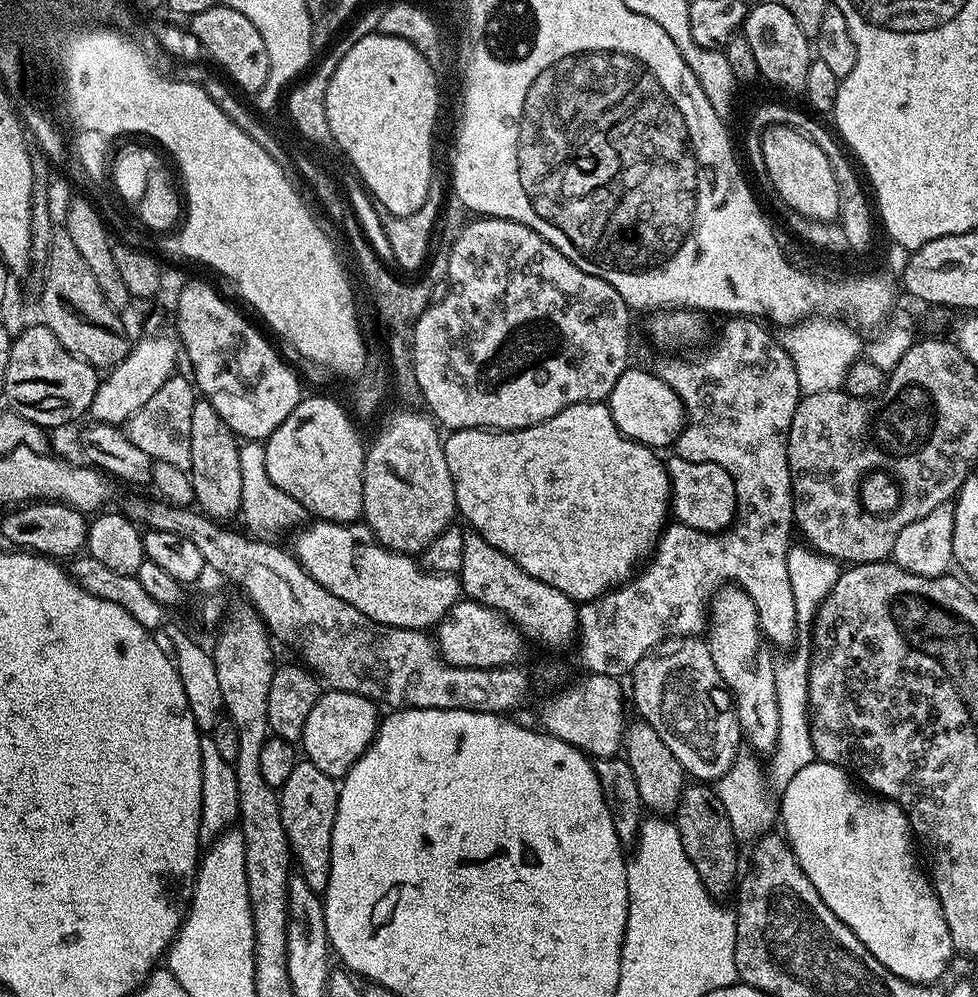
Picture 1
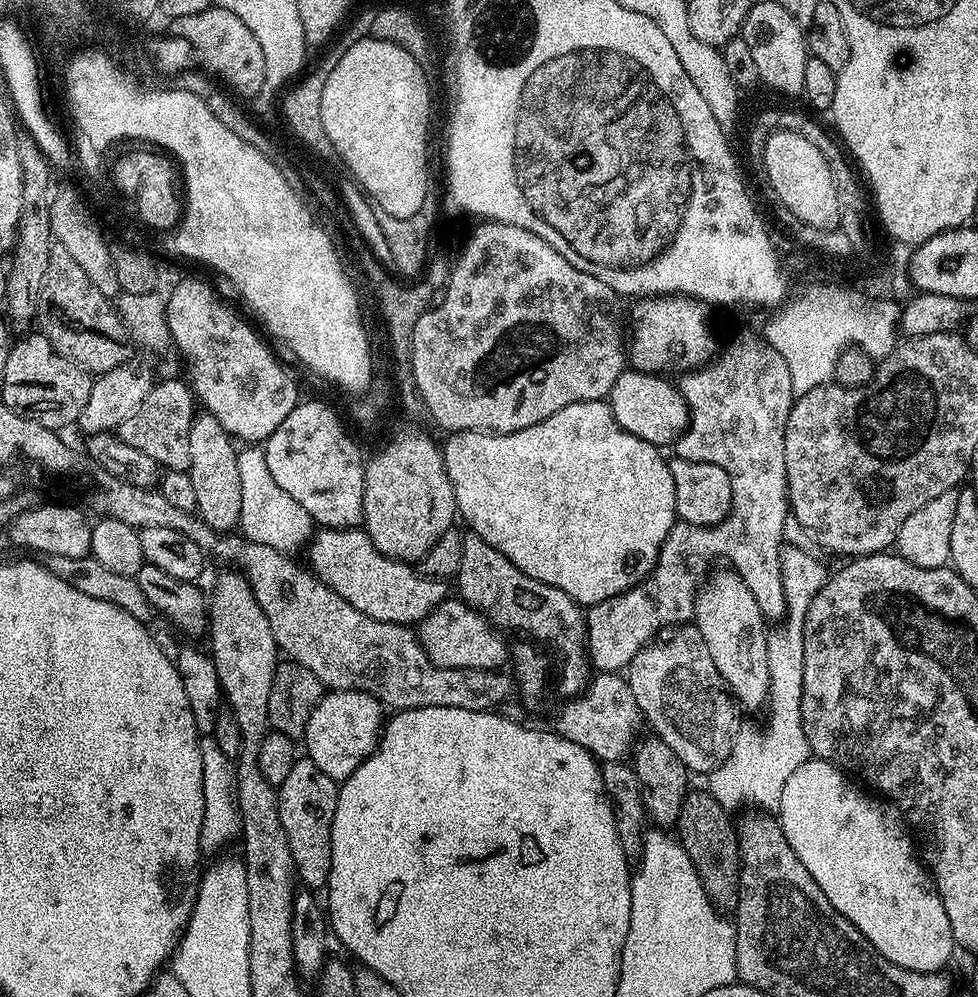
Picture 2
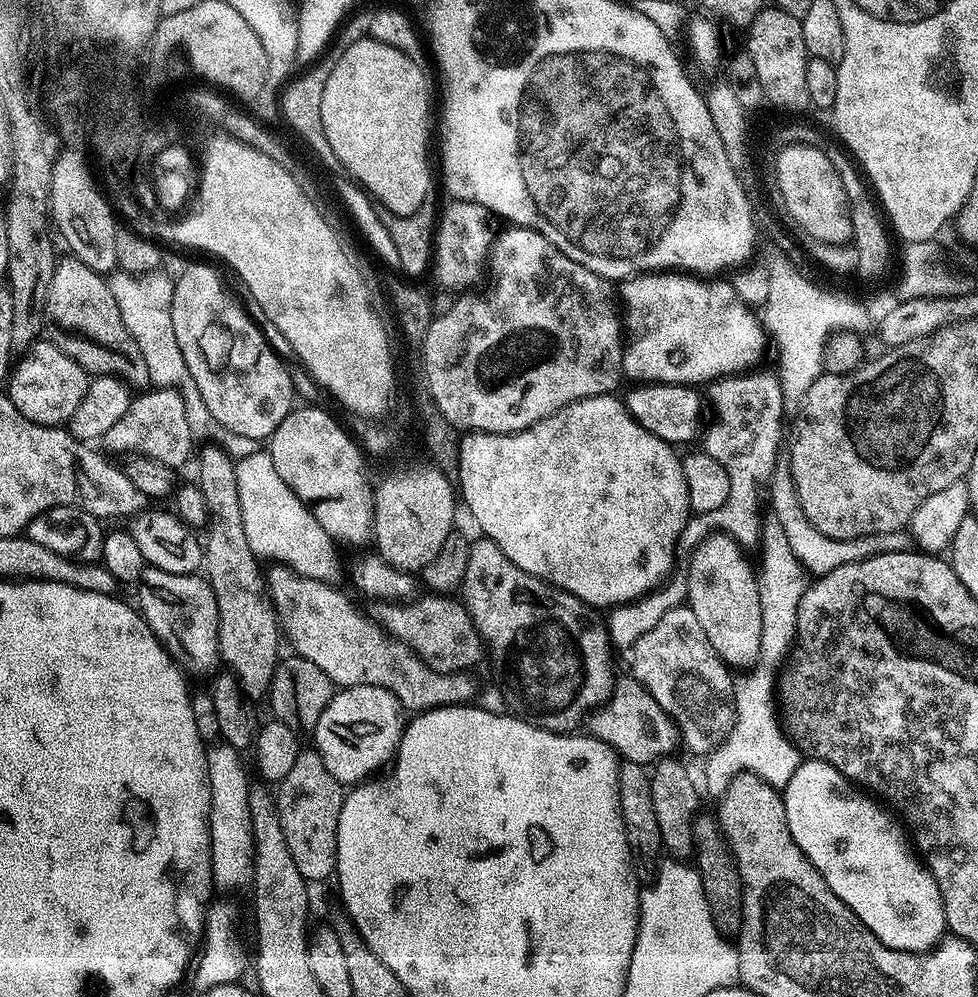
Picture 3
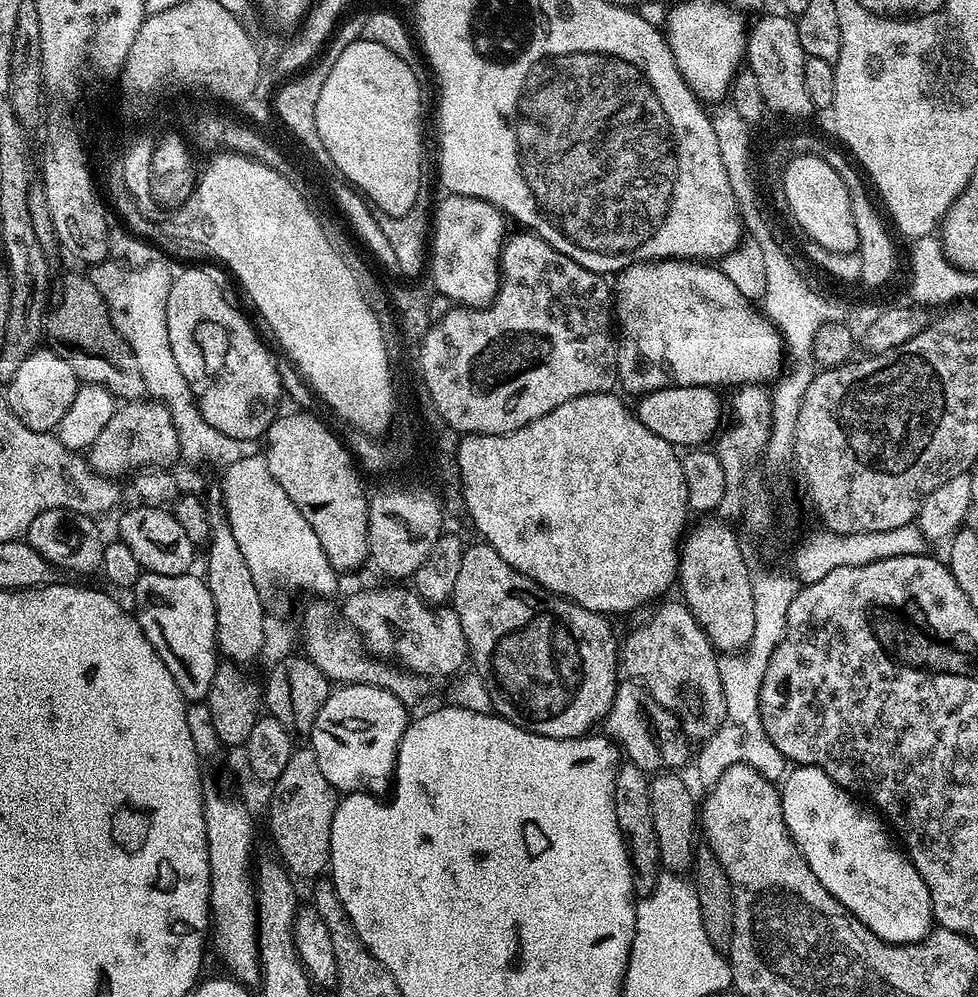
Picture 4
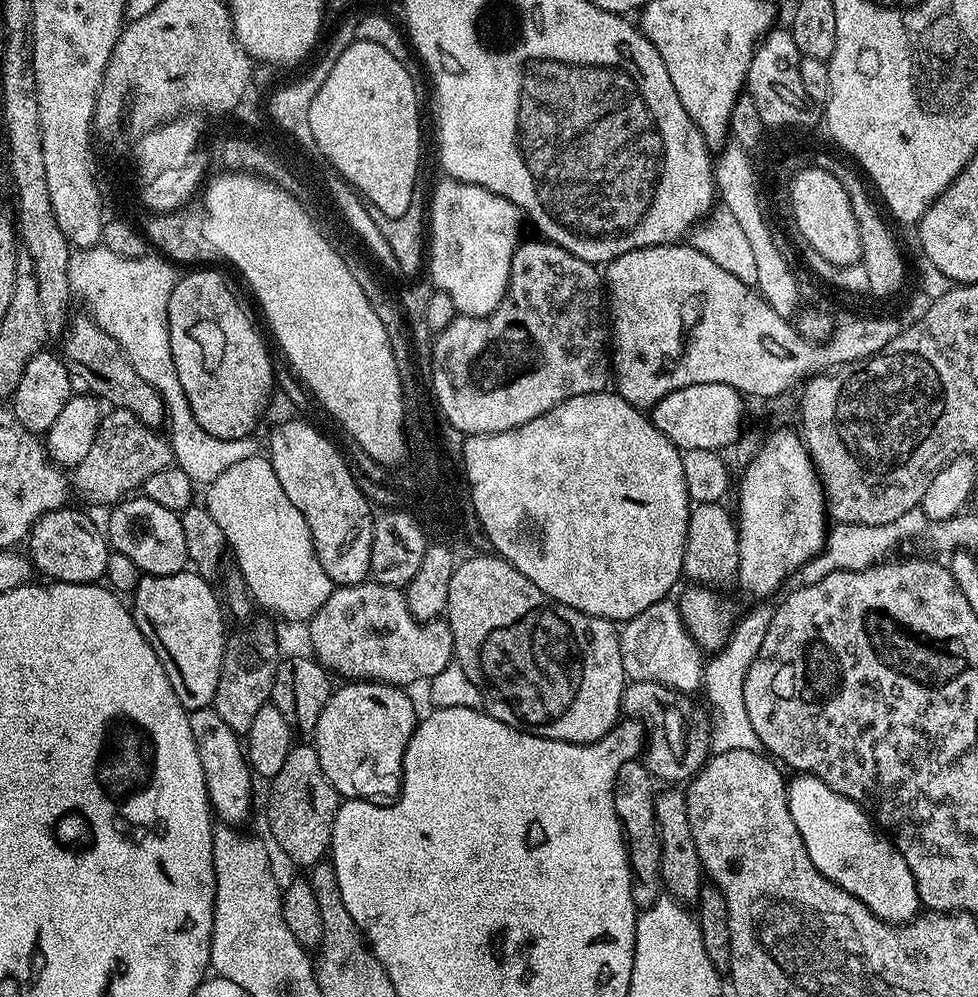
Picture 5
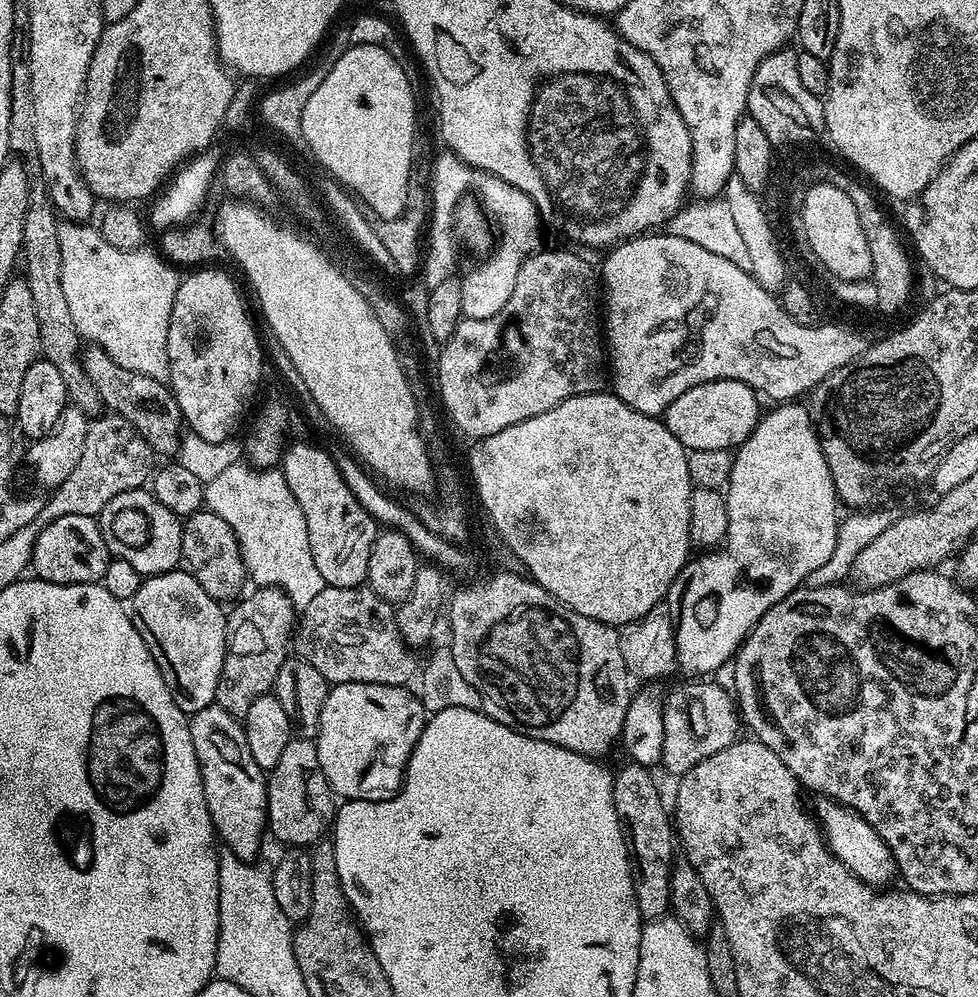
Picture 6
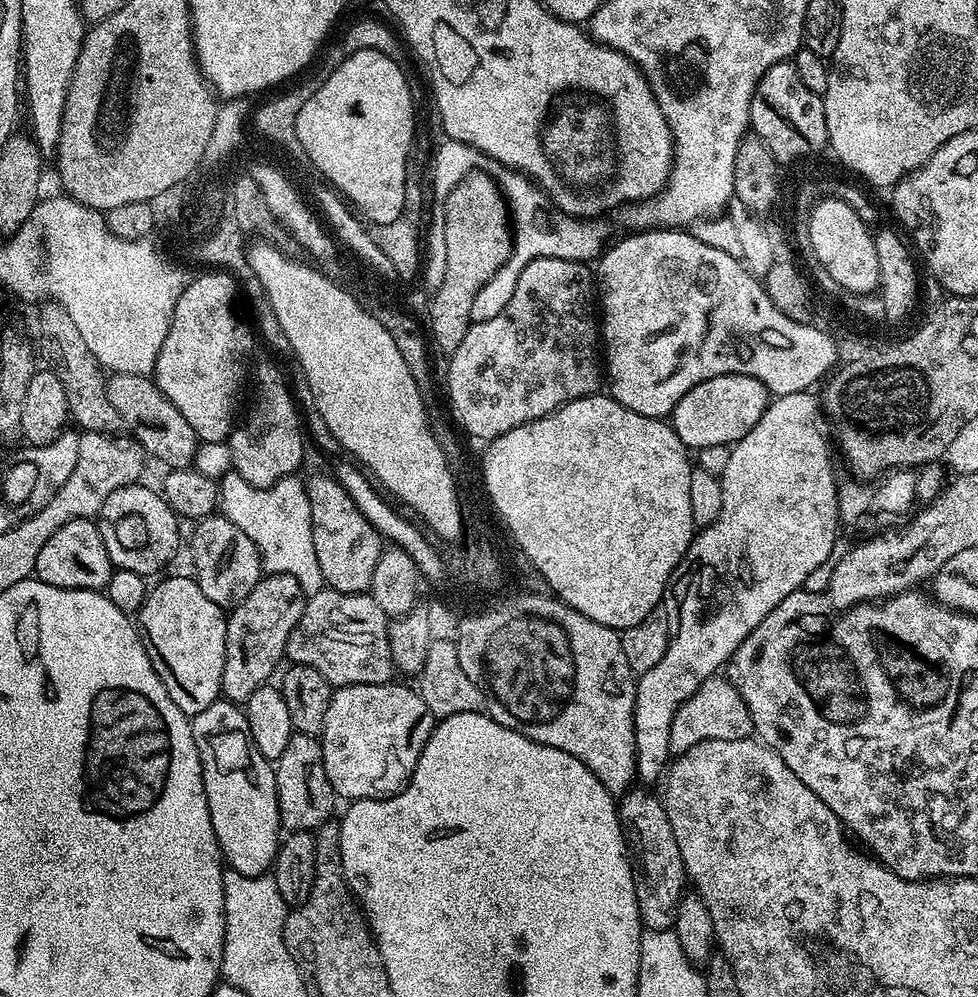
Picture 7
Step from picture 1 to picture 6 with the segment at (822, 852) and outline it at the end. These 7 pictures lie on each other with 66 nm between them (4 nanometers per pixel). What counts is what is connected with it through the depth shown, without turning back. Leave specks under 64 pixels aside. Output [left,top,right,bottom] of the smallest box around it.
[814,798,898,886]

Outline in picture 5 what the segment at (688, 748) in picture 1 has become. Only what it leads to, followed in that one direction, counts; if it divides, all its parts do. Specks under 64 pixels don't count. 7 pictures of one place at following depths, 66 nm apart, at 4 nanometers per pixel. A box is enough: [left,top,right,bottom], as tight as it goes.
[619,599,706,694]

